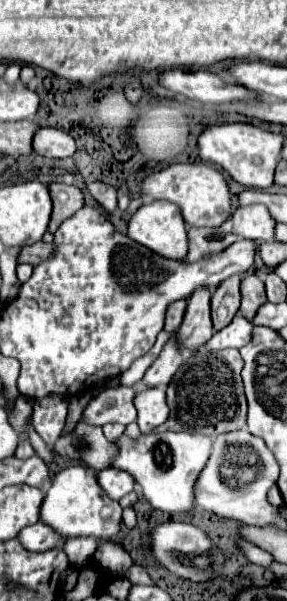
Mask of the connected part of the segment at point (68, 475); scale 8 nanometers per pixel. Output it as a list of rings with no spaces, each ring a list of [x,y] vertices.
[[[77,464],[61,470],[55,478],[51,488],[47,490],[39,514],[41,522],[51,526],[57,534],[63,534],[63,538],[77,538],[77,536],[93,536],[97,540],[111,540],[119,532],[121,524],[121,506],[119,502],[107,498],[105,492],[101,492],[95,470]]]

